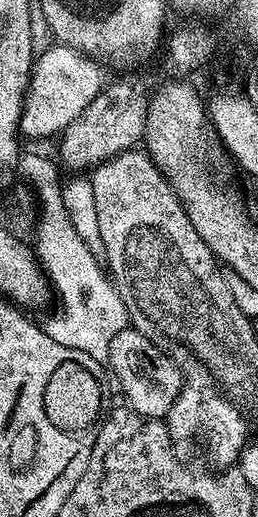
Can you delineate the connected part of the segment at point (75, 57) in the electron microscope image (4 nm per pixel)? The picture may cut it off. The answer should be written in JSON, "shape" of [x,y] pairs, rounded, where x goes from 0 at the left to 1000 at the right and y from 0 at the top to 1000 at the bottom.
{"shape":[[[202,87],[163,106],[140,108],[128,137],[112,143],[112,166],[97,174],[97,191],[81,203],[81,244],[74,248],[78,259],[97,261],[112,269],[174,269],[186,261],[205,265],[233,263],[260,242],[275,242],[275,234],[291,234],[291,226],[306,226],[306,219],[322,219],[322,211],[337,211],[337,203],[353,203],[353,195],[368,195],[368,188],[388,180],[395,168],[411,166],[415,151],[407,153],[407,137],[388,130],[380,116],[357,106],[333,106],[322,99],[295,99],[283,91],[260,91],[248,87]]]}

